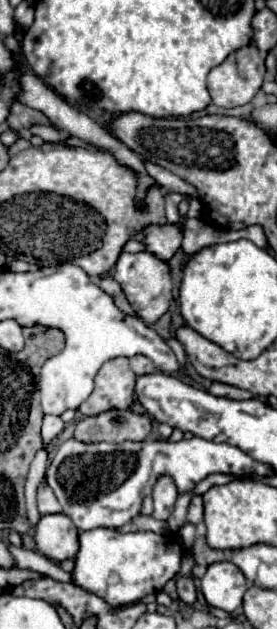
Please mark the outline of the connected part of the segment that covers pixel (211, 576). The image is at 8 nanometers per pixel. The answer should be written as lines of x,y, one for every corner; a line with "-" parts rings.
217,562
211,564
201,578
201,590
211,606
233,612
243,604
247,578
233,566
233,562

